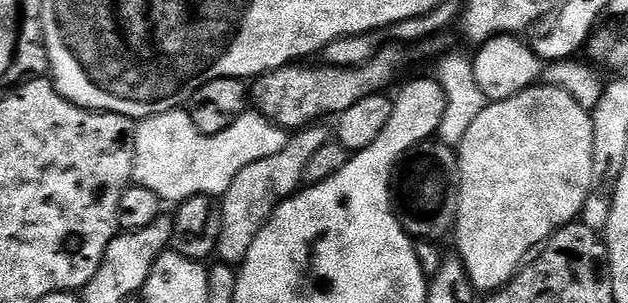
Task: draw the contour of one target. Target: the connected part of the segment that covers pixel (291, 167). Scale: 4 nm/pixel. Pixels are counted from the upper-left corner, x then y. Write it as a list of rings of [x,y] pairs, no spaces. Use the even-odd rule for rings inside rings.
[[[307,126],[295,131],[280,150],[280,154],[272,154],[272,158],[260,158],[260,162],[252,162],[252,166],[244,166],[236,178],[232,178],[232,186],[220,198],[223,228],[220,230],[217,259],[221,263],[240,266],[248,258],[248,250],[252,250],[252,242],[256,242],[256,234],[289,196],[303,187],[302,179],[308,161],[319,153],[320,146],[328,143],[328,136],[322,126]]]

